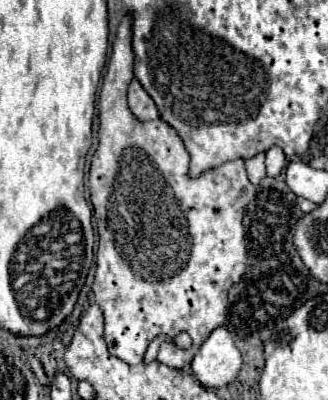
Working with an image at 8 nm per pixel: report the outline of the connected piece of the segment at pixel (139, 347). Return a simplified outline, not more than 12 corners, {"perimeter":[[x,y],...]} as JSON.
{"perimeter":[[130,16],[98,104],[92,292],[112,356],[224,324],[248,266],[244,160],[190,180],[126,104]]}

